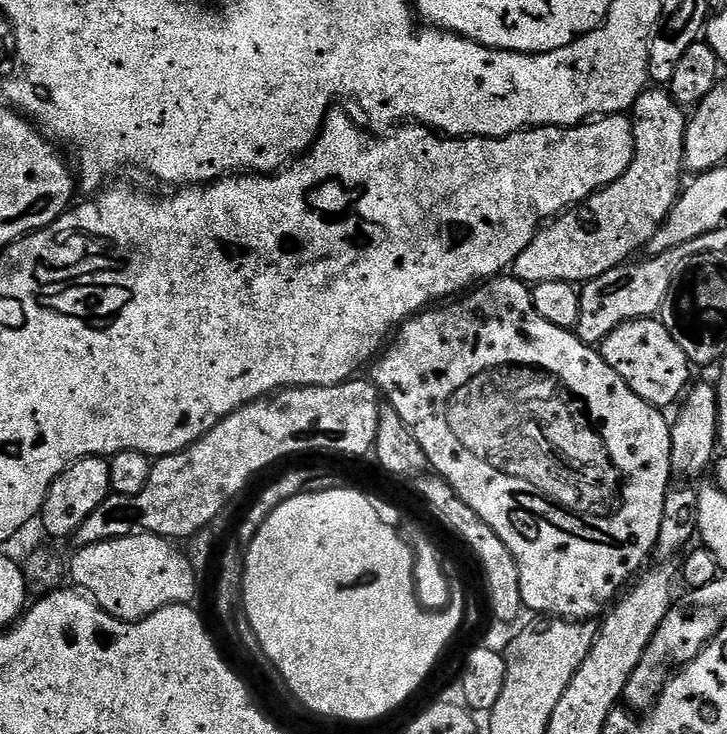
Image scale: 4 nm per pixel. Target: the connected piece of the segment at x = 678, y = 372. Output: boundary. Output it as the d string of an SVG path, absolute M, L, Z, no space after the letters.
M659 318L631 320L618 326L598 345L598 351L600 357L622 378L622 382L626 382L638 398L655 408L671 409L689 387L689 360Z

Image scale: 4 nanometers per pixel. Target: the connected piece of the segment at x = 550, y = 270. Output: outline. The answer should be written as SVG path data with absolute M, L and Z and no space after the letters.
M644 91L630 109L634 158L626 174L541 227L510 269L511 275L523 284L535 286L561 280L583 285L606 274L606 270L631 261L637 255L635 252L654 238L658 226L664 224L682 191L680 175L686 172L684 139L688 116L671 91L652 91Z

